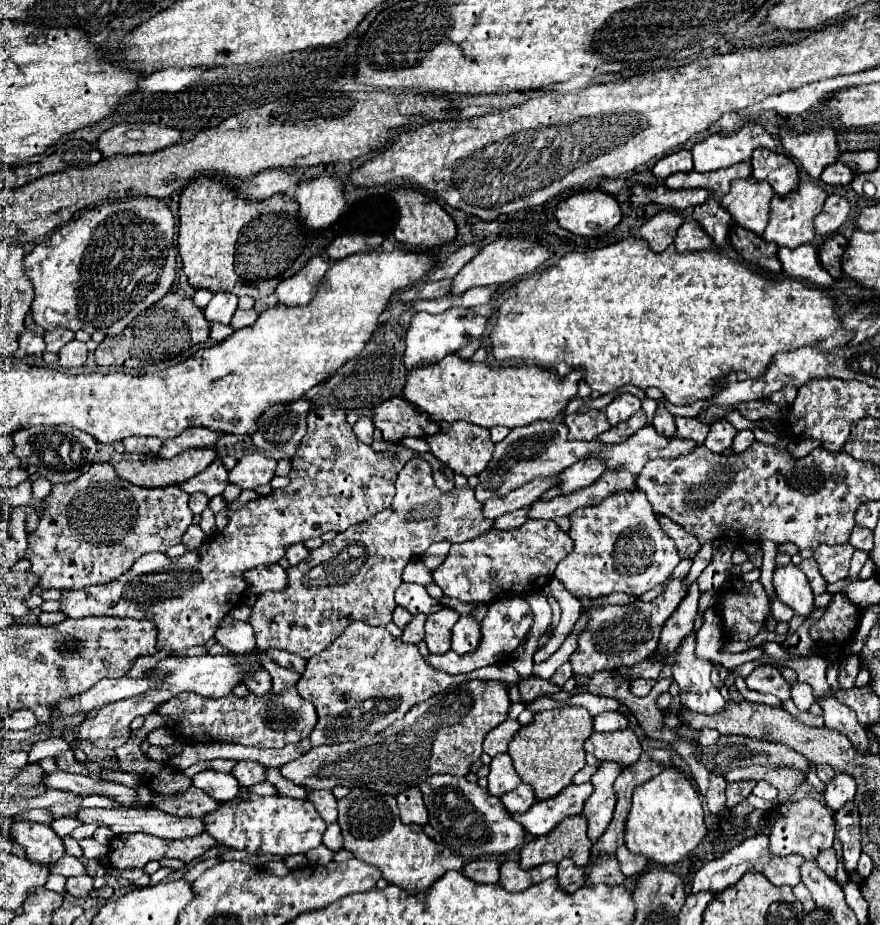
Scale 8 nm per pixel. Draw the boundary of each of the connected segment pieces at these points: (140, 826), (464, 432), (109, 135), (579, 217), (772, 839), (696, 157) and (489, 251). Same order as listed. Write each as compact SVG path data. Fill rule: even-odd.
M133 807L79 809L75 817L81 823L95 823L95 825L111 827L115 835L143 831L143 833L151 833L151 835L167 837L167 839L183 839L183 837L193 837L193 835L205 831L201 819L181 819L181 817L163 813L155 807L147 807L147 809L133 809Z
M467 421L441 423L441 433L427 437L427 443L439 461L465 477L479 475L487 467L495 445L485 427Z
M153 123L143 125L115 125L109 131L105 131L99 141L97 149L103 153L103 157L111 157L115 153L135 155L135 153L155 153L159 149L165 149L169 145L175 145L183 139L179 129L161 127Z
M593 189L563 199L555 209L555 217L563 229L575 235L595 237L601 233L601 229L607 233L617 223L621 223L623 213L619 201L613 195ZM593 225L599 225L599 229Z
M799 799L795 803L777 805L767 813L769 823L769 849L773 855L803 855L805 859L815 859L821 849L829 849L835 839L833 811L821 805L817 799Z
M747 123L739 133L731 137L721 137L721 135L711 135L699 143L693 145L693 161L695 161L695 171L707 173L715 171L721 167L731 167L735 163L749 163L751 153L757 147L765 147L769 151L775 151L775 141L773 137L759 125Z
M497 239L483 247L455 277L451 285L449 295L461 295L465 289L471 287L485 287L485 285L499 285L507 281L515 281L525 277L527 273L533 273L545 259L549 259L549 253L543 245L525 241L525 239Z

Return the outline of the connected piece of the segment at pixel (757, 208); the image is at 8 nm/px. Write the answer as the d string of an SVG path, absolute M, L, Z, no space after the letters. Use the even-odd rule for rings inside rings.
M733 179L727 195L719 199L719 205L727 209L733 221L757 235L763 233L769 221L769 201L773 189L769 183L749 179Z

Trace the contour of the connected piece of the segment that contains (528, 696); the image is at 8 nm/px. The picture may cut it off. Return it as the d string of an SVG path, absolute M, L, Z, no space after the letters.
M525 679L525 681L521 681L517 687L519 687L519 691L521 691L523 703L529 703L529 701L533 701L533 699L545 695L545 693L555 693L555 691L559 691L557 685L553 685L553 683L545 681L545 679Z

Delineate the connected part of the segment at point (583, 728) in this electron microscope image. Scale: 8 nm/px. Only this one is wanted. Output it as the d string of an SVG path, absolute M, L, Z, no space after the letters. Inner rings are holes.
M561 707L553 711L535 713L535 719L513 737L509 743L509 755L513 767L519 773L521 781L531 785L535 797L549 799L561 793L577 771L585 767L585 749L583 743L593 733L593 717L583 707Z

